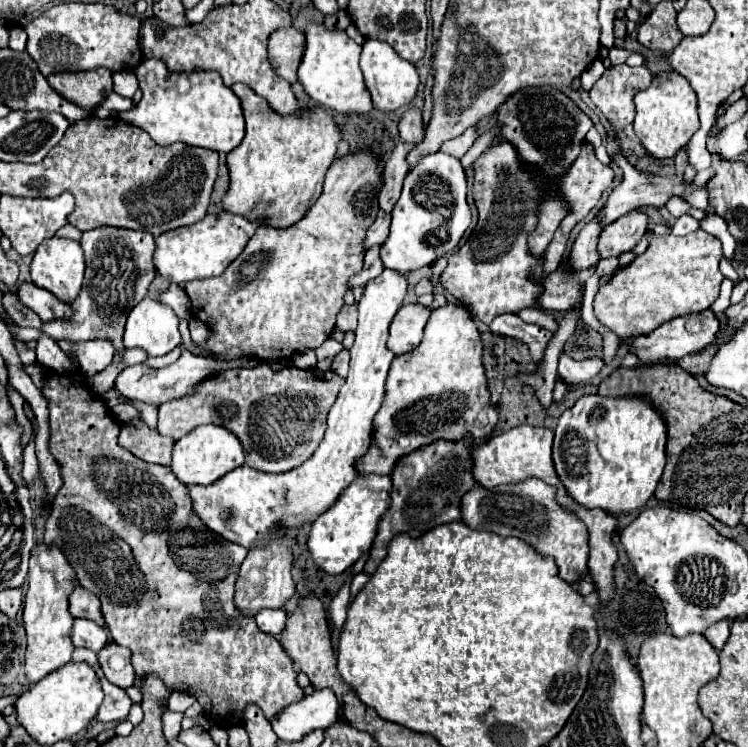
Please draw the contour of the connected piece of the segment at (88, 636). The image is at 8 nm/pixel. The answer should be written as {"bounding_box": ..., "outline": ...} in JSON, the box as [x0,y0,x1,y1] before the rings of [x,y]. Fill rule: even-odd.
{"bounding_box":[72,620,108,652],"outline":[[[74,620],[72,628],[72,644],[76,648],[90,648],[94,652],[102,650],[108,640],[108,630],[100,628],[92,620]]]}

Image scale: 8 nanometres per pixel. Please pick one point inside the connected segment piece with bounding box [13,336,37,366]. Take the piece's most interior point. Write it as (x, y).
(28, 357)

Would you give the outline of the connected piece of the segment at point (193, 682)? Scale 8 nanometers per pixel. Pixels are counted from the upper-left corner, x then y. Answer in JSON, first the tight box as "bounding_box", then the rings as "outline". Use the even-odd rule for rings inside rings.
{"bounding_box":[42,372,302,728],"outline":[[[48,372],[46,374],[46,386],[42,390],[42,394],[50,400],[50,452],[56,456],[56,460],[62,466],[62,478],[64,478],[64,486],[60,488],[54,504],[52,504],[52,512],[46,520],[46,532],[44,532],[44,540],[48,544],[56,544],[64,556],[68,558],[70,566],[76,570],[76,576],[80,580],[80,586],[90,590],[92,594],[96,594],[102,602],[102,614],[106,618],[106,626],[110,630],[110,636],[116,644],[120,646],[128,646],[132,652],[132,666],[138,678],[144,678],[146,674],[154,672],[158,674],[164,684],[168,686],[168,690],[182,690],[182,692],[192,692],[192,696],[202,704],[204,714],[214,720],[214,724],[228,728],[232,724],[242,724],[242,712],[246,704],[258,704],[264,710],[264,716],[270,720],[274,718],[280,710],[284,710],[288,704],[302,700],[302,688],[296,684],[296,670],[292,666],[292,660],[288,658],[288,654],[282,650],[280,642],[272,636],[272,634],[264,634],[258,630],[254,618],[244,618],[236,606],[234,606],[234,582],[238,578],[238,570],[240,564],[244,562],[248,550],[226,542],[224,538],[220,538],[218,534],[214,534],[192,510],[192,498],[188,496],[188,488],[184,484],[180,484],[176,480],[176,476],[172,474],[170,466],[158,466],[158,464],[146,464],[144,460],[138,460],[136,456],[132,456],[128,450],[122,450],[118,446],[118,434],[120,434],[120,422],[114,418],[112,410],[102,402],[102,398],[98,394],[94,394],[82,380],[84,376],[80,372],[66,372],[66,374],[56,374],[56,372]]]}

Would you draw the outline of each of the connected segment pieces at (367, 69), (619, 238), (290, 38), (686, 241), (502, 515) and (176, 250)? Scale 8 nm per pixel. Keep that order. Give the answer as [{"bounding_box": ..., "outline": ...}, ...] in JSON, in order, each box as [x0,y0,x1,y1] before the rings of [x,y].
[{"bounding_box":[360,40,420,112],"outline":[[[366,40],[362,44],[360,68],[362,68],[362,74],[364,74],[366,88],[368,88],[370,96],[372,96],[374,108],[378,108],[382,112],[386,112],[386,110],[398,110],[402,106],[408,106],[414,100],[418,84],[420,84],[418,70],[414,68],[412,62],[406,62],[404,58],[400,58],[388,42]]]},{"bounding_box":[598,210,650,258],"outline":[[[630,210],[630,214],[624,214],[622,218],[614,220],[600,234],[600,244],[598,244],[600,258],[620,256],[632,250],[640,242],[640,238],[648,232],[648,224],[650,218],[642,210],[634,212]]]},{"bounding_box":[268,26,304,84],"outline":[[[288,26],[270,34],[268,42],[270,64],[290,84],[298,80],[296,70],[300,66],[302,54],[304,54],[304,34],[298,28]]]},{"bounding_box":[594,230,724,338],"outline":[[[704,230],[688,236],[656,236],[648,250],[618,270],[596,294],[594,312],[598,320],[616,332],[618,338],[654,332],[660,324],[702,312],[714,304],[724,280],[718,264],[722,260],[722,244]]]},{"bounding_box":[462,478,590,584],"outline":[[[538,478],[490,490],[474,486],[462,498],[462,522],[474,530],[488,530],[500,536],[516,536],[520,540],[526,540],[540,554],[554,558],[558,576],[568,584],[576,584],[580,578],[588,576],[590,548],[586,526],[574,514],[562,510],[554,500],[554,488]]]},{"bounding_box":[154,212,262,284],"outline":[[[230,212],[222,214],[206,214],[202,222],[196,222],[192,226],[182,226],[178,230],[170,230],[156,238],[156,252],[154,252],[154,266],[158,274],[162,274],[168,282],[184,284],[188,280],[196,278],[210,278],[220,276],[230,262],[242,254],[248,240],[254,236],[256,228],[262,224],[262,220],[246,220],[244,216],[236,216]]]}]

